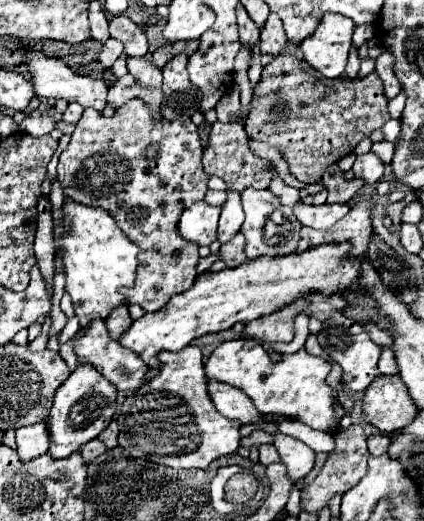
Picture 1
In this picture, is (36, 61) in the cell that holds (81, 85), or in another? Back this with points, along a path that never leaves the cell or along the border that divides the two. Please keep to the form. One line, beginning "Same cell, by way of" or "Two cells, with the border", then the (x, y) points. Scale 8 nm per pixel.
Same cell, by way of (57, 82)

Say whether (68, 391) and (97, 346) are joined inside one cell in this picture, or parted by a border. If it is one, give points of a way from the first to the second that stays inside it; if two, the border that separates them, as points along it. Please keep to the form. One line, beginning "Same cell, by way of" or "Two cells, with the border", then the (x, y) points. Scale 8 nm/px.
Two cells, with the border (80, 361), (89, 363), (93, 368), (96, 368), (107, 380), (110, 380), (117, 387), (118, 391)

